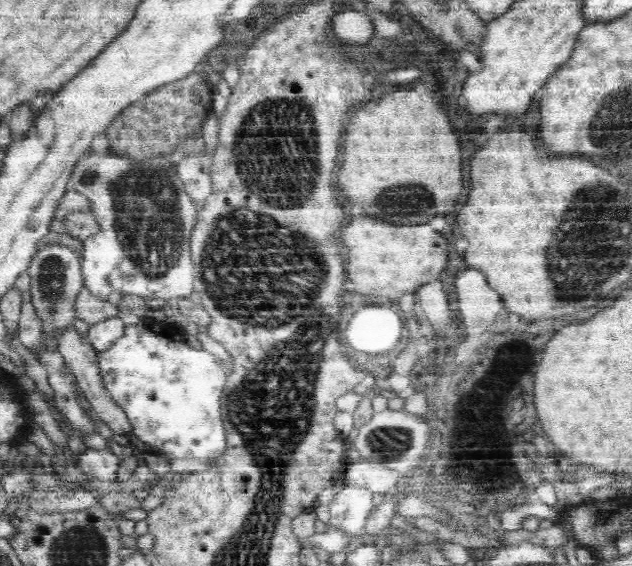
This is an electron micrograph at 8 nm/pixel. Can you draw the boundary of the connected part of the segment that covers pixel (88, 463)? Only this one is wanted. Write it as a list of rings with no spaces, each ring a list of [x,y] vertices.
[[[110,448],[104,450],[87,449],[76,461],[75,466],[86,476],[94,476],[94,478],[108,478],[110,476],[110,480],[114,480],[121,461]]]

